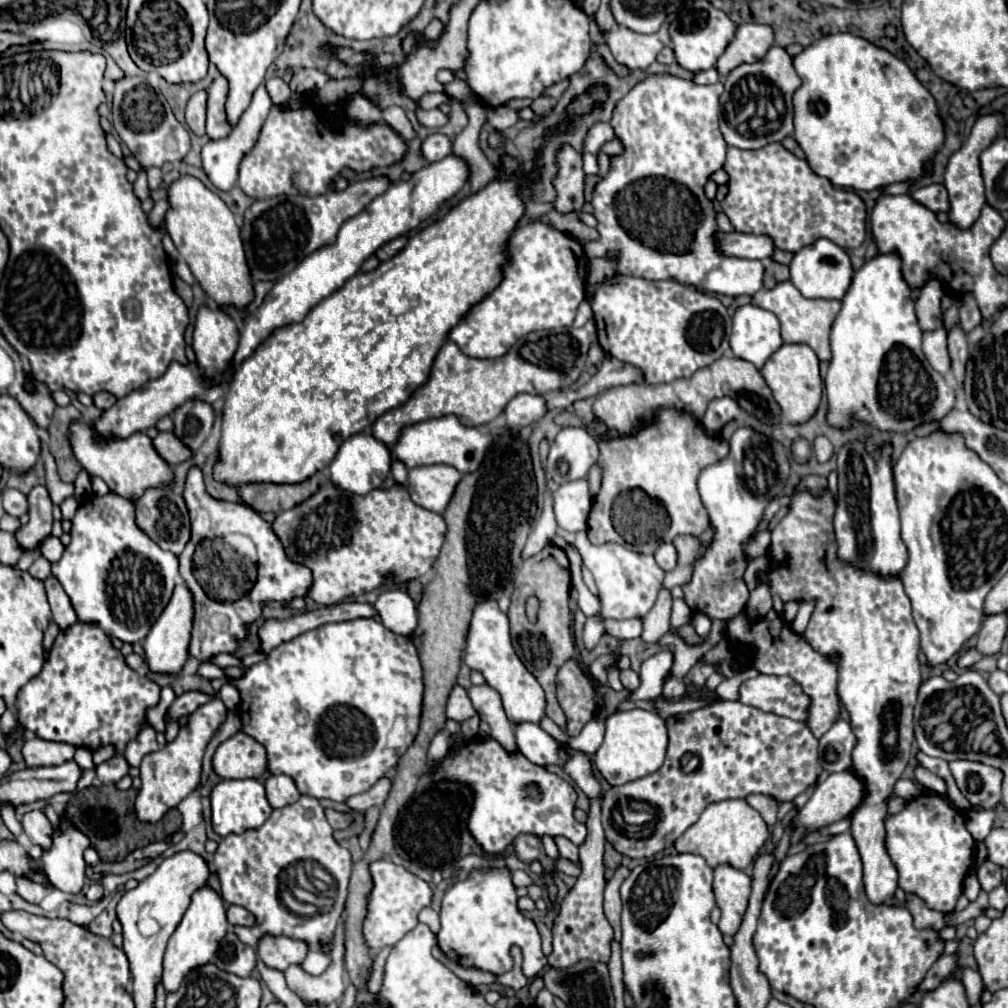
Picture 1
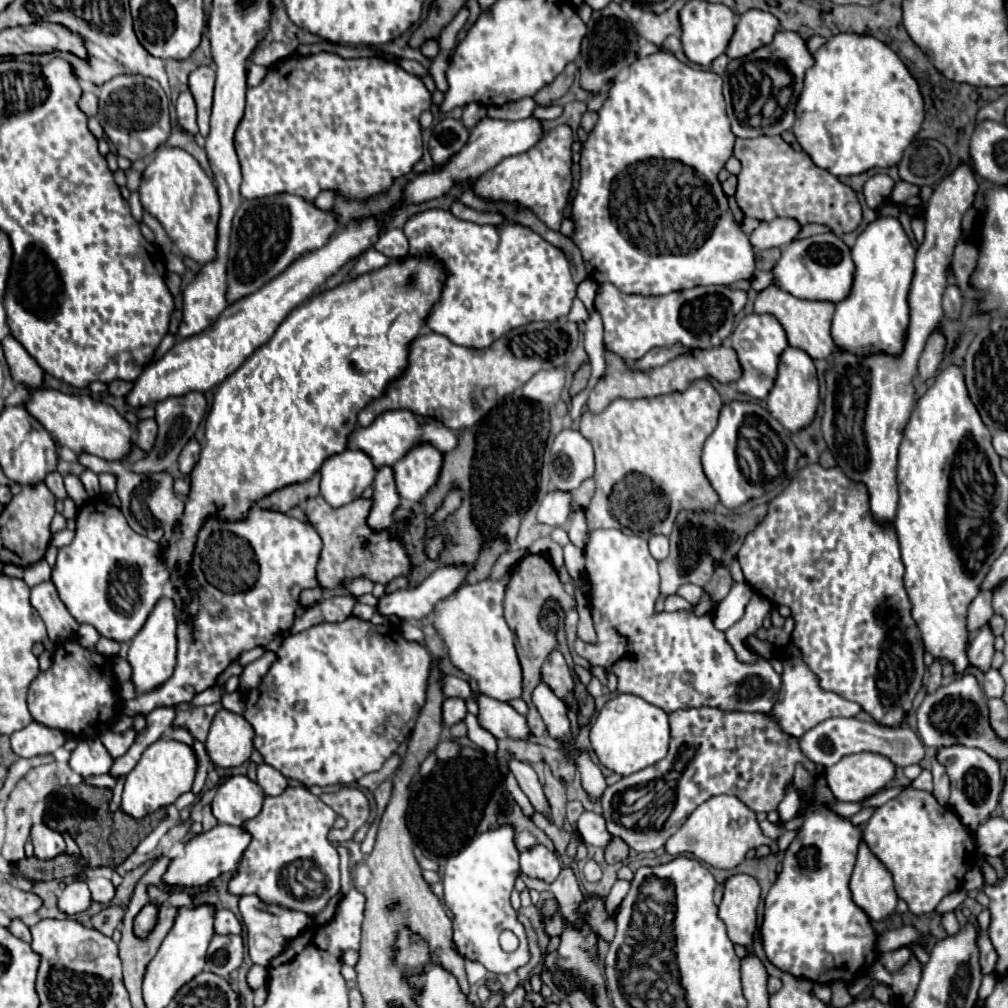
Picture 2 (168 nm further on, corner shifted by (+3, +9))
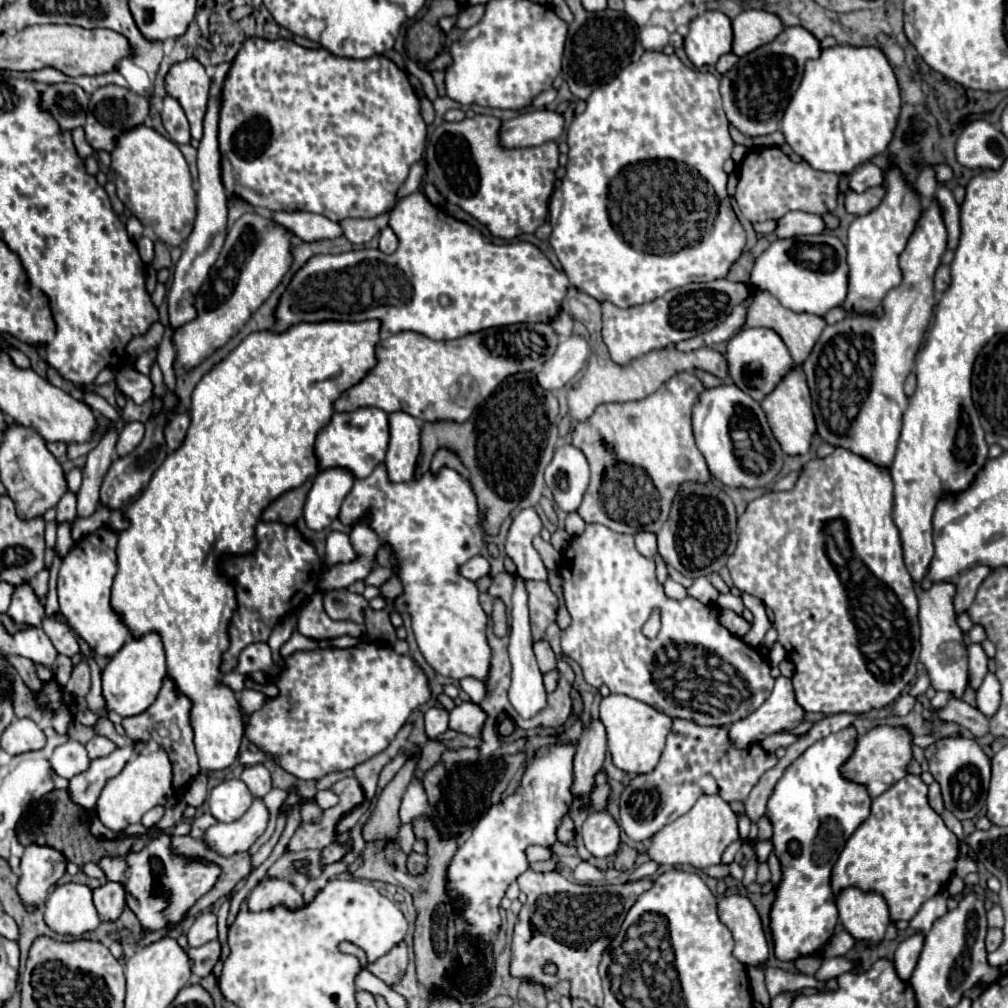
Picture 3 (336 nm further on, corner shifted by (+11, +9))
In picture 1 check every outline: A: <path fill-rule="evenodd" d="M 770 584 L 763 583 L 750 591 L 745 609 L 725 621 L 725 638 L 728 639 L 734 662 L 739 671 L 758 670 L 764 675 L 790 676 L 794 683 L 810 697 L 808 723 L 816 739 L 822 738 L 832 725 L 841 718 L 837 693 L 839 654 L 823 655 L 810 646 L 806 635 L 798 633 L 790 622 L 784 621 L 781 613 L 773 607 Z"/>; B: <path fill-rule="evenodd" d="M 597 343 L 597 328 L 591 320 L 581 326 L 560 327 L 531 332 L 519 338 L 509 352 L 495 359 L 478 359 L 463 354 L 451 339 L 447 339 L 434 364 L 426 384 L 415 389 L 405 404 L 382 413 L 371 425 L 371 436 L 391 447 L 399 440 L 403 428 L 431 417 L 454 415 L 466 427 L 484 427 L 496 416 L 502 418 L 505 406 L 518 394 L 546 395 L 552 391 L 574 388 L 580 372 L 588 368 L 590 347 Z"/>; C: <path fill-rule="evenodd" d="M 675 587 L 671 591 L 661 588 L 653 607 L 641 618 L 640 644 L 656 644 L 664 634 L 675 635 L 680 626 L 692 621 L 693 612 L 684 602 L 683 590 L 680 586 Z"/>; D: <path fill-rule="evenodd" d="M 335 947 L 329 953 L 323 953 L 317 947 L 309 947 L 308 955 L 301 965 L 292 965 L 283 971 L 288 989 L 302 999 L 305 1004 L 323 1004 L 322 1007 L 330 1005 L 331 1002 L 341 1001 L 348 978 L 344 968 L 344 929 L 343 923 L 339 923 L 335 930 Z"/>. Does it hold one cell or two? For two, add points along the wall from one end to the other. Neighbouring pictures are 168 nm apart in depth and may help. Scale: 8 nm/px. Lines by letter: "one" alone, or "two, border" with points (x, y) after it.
A: two, border (772, 606), (766, 613), (752, 620), (747, 615), (746, 608)
B: one
C: two, border (671, 591), (670, 612), (669, 633)
D: two, border (329, 953), (329, 966), (319, 975), (311, 975), (301, 965)

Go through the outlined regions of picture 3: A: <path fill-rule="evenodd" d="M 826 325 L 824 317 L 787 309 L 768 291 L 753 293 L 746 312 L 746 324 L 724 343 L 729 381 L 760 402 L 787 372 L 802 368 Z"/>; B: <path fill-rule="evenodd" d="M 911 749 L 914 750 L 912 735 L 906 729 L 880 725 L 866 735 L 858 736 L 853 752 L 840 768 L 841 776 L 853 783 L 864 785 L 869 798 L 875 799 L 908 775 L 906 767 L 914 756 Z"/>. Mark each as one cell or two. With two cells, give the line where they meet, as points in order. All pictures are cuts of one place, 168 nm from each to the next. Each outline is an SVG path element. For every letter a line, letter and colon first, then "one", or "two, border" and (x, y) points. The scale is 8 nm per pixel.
A: two, border (744, 325), (770, 328), (785, 345), (796, 367)
B: one

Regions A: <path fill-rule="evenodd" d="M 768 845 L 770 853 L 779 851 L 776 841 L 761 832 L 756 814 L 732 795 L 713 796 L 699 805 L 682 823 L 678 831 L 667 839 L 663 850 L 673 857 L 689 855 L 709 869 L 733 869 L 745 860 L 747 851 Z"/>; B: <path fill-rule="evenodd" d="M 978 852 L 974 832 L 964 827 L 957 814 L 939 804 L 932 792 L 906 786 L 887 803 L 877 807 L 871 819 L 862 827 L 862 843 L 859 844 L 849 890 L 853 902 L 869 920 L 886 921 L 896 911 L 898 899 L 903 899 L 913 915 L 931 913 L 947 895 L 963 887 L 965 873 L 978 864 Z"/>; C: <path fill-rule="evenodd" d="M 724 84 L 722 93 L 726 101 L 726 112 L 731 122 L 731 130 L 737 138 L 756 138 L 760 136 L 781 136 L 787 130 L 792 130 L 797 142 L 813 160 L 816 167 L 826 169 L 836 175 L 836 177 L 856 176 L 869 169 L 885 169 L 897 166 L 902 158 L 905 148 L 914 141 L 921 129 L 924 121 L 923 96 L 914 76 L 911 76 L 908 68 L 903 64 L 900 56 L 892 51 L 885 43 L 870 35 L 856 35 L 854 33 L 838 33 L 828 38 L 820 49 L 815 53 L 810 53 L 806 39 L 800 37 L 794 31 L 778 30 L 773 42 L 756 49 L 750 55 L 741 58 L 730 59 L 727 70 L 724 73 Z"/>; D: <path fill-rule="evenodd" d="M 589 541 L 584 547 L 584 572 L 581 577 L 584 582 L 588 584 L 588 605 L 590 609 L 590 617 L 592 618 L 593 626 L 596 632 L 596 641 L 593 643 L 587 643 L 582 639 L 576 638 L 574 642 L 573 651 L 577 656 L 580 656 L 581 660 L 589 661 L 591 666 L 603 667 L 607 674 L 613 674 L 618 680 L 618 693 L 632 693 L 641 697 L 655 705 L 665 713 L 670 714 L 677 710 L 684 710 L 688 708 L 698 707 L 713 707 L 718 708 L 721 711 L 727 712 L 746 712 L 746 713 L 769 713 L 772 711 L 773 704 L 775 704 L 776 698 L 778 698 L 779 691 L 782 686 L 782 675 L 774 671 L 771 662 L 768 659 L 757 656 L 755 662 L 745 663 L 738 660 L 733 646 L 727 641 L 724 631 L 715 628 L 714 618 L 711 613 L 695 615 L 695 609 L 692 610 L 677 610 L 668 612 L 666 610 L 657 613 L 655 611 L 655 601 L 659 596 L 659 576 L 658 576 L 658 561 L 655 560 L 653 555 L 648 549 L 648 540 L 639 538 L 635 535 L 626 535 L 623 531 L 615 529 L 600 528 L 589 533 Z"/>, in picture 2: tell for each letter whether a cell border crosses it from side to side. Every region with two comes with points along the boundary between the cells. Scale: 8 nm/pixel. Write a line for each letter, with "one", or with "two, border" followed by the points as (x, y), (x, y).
A: one
B: two, border (862, 842), (866, 844), (872, 854), (890, 874), (898, 898)
C: two, border (812, 53), (813, 63), (805, 72), (803, 87), (794, 106), (792, 129)
D: one

